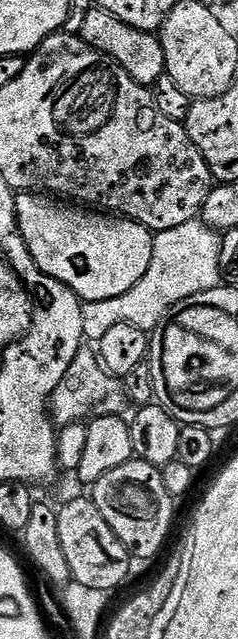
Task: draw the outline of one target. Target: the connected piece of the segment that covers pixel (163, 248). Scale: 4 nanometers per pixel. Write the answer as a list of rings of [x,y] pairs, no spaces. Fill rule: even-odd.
[[[200,219],[160,230],[155,234],[153,257],[145,276],[121,297],[111,300],[86,302],[82,308],[82,332],[86,341],[97,344],[115,324],[131,324],[153,332],[174,311],[176,304],[189,296],[215,290],[222,283],[220,248],[222,237],[218,231]]]

